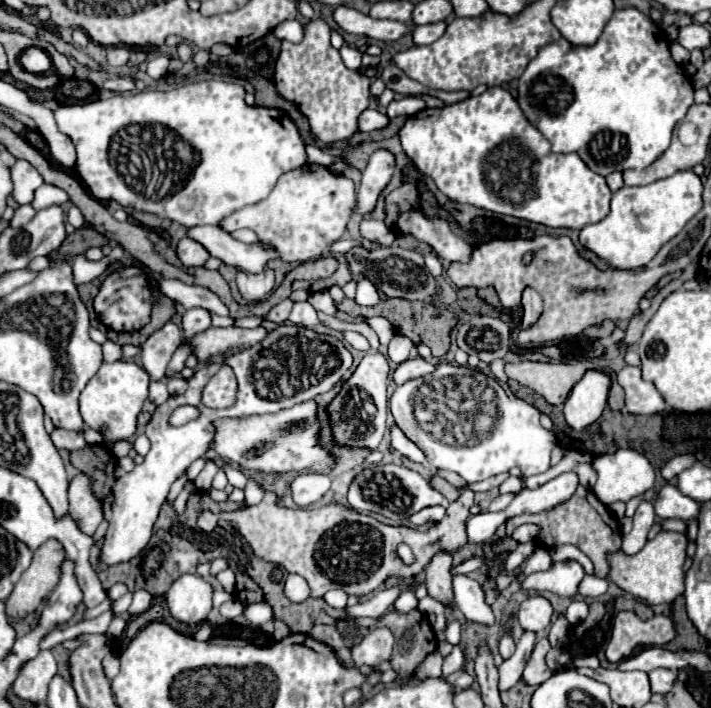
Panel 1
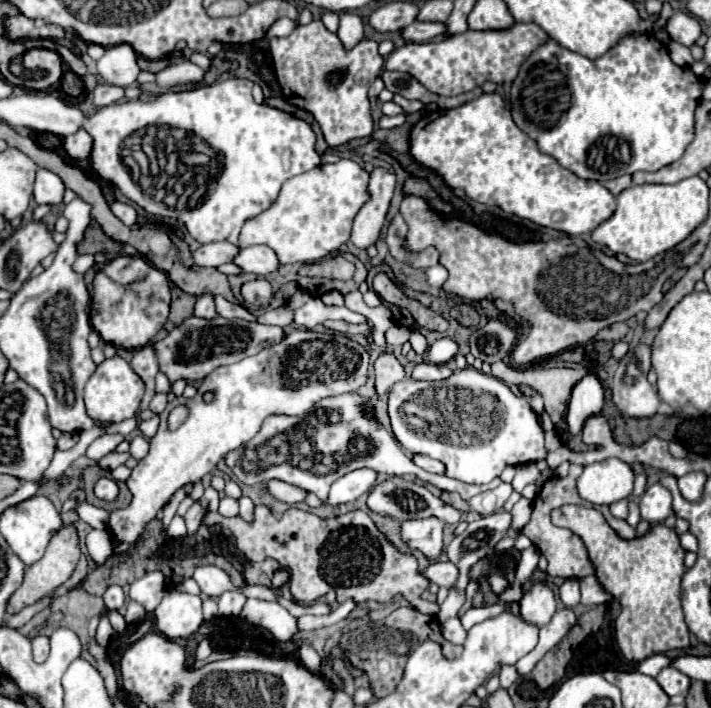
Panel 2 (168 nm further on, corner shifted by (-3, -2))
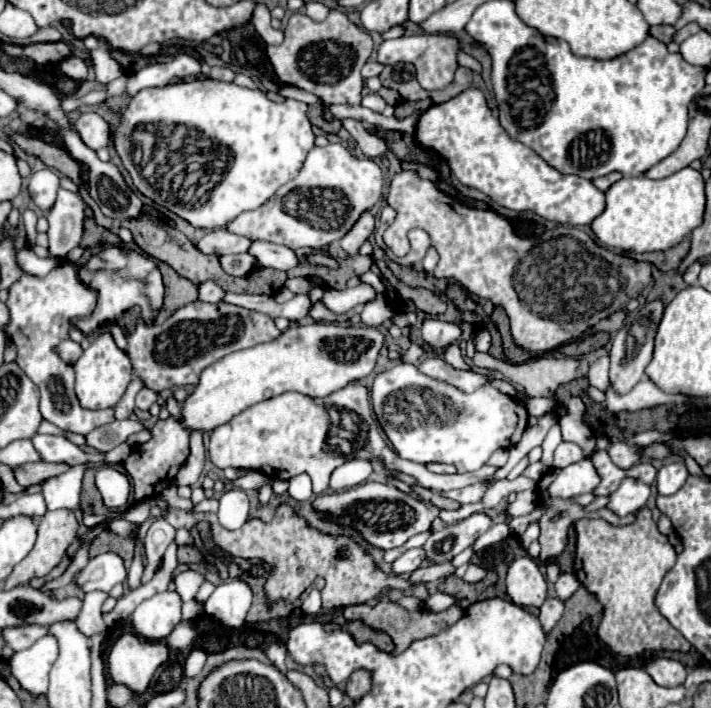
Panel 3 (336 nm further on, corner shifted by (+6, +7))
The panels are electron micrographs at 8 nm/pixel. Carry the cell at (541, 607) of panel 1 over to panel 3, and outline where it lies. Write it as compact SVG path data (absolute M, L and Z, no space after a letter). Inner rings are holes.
M519 556L507 570L507 594L525 608L539 608L547 598L547 580L531 556Z

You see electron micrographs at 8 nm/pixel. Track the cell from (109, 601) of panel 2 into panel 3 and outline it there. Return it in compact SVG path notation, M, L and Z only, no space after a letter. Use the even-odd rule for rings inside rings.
M103 552L97 554L95 558L89 558L87 566L75 576L77 586L83 592L93 592L93 590L103 590L109 592L115 584L125 582L127 570L123 566L123 560L115 552Z

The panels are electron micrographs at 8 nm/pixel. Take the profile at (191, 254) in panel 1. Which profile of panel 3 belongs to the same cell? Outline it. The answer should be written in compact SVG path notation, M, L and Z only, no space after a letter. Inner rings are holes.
M219 228L219 230L211 230L207 232L197 248L205 254L239 254L239 252L247 252L251 246L251 240L247 236L239 236L239 234L233 234L233 232L227 232L225 228Z

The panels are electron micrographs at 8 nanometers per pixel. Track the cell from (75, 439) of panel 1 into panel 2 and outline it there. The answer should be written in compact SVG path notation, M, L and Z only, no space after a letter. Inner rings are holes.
M104 435L104 437L96 439L96 441L94 441L94 443L88 447L86 457L94 459L94 461L100 461L104 455L112 453L112 451L114 451L114 447L116 447L116 445L118 445L122 439L124 439L122 435Z

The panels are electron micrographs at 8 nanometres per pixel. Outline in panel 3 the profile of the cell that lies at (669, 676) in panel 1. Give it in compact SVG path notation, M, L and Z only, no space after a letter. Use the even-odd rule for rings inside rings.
M655 658L645 666L647 674L659 684L659 686L679 686L685 682L687 670L681 662L671 658Z

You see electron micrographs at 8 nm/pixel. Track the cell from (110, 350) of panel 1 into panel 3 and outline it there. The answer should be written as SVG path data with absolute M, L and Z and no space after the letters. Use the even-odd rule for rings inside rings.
M63 340L61 344L55 346L55 352L57 352L67 364L73 364L73 362L81 356L83 348L81 348L77 342L73 342L73 340Z

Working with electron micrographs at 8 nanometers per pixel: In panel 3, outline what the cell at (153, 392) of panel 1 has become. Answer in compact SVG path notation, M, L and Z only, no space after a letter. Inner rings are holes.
M143 388L139 394L137 394L137 408L141 408L141 410L149 410L151 408L151 404L153 402L157 402L157 394L155 392L149 392L147 388Z

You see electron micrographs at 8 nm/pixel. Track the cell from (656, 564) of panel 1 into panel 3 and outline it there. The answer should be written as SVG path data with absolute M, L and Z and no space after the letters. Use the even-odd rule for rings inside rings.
M643 506L635 514L635 522L629 526L611 526L605 520L579 520L575 522L575 530L577 530L575 576L587 588L587 592L593 592L593 596L603 606L603 620L597 630L599 640L607 644L615 654L627 656L627 658L639 656L647 650L689 652L691 644L657 612L657 606L655 606L657 588L661 586L663 576L675 564L675 548L669 544L667 536L663 536L657 530L657 524L651 518L651 510Z

